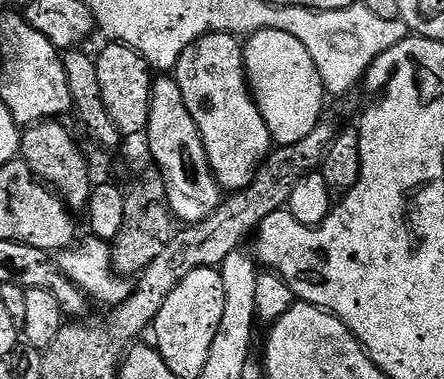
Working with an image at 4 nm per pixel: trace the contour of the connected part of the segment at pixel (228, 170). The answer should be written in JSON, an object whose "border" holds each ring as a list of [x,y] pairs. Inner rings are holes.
{"border":[[[209,32],[184,54],[172,75],[184,94],[184,106],[200,130],[206,157],[219,188],[233,194],[247,188],[272,151],[268,126],[250,95],[246,82],[246,58],[239,37],[229,32]]]}

